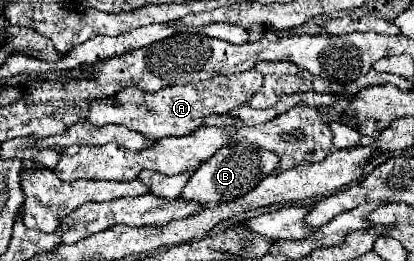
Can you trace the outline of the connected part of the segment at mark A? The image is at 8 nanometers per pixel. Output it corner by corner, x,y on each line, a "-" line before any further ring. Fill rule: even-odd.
245,71
233,77
211,77
207,81
199,81
195,85
175,85
175,87
165,87
159,89
157,93
149,93
149,91
141,91
137,87
125,87
119,93
109,97
107,101
93,101
93,107
89,109
87,121
91,125
107,125
107,123
115,123
115,125
123,125
127,129
133,129
137,133
141,133
143,137
147,137
149,141
157,141
161,137
181,137
181,135
189,135
193,129
197,129
203,121
205,115
211,113
229,113
231,109
247,103
255,91
259,91
263,81
263,75
259,75
257,71

